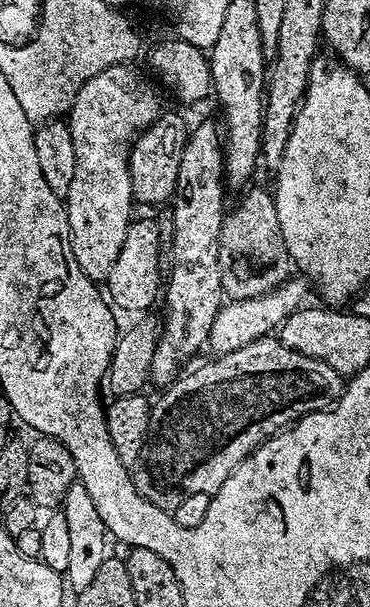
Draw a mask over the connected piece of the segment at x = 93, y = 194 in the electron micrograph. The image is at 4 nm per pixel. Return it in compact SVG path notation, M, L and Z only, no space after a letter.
M127 63L125 65L113 65L104 71L100 71L100 75L96 75L82 84L80 91L74 97L74 101L70 104L68 110L68 124L76 157L76 171L72 178L71 187L69 187L64 198L68 224L70 224L70 250L76 259L76 263L80 267L80 271L84 271L84 275L88 275L90 280L95 283L105 282L107 275L112 271L112 263L116 263L116 255L120 255L120 247L124 243L126 229L130 226L132 220L130 205L132 206L134 196L132 195L132 183L130 182L130 147L133 145L135 137L137 137L142 130L148 128L148 126L160 116L164 109L161 99L158 98L157 91L154 90L153 83L150 82L140 70L133 69L134 67L133 64Z

